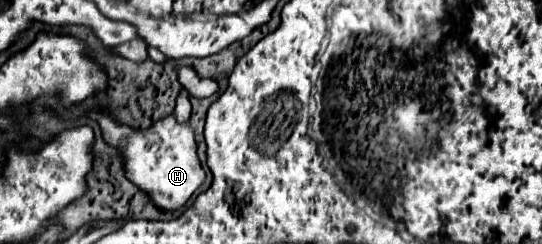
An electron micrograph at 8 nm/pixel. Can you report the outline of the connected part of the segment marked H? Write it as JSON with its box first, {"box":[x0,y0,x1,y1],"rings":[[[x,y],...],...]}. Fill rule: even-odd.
{"box":[90,114,204,210],"rings":[[[90,114],[98,120],[104,140],[120,150],[126,164],[126,176],[138,188],[150,194],[150,200],[160,210],[176,210],[188,202],[188,198],[204,182],[204,170],[196,156],[194,132],[188,124],[176,122],[174,116],[166,116],[148,130],[132,130],[128,126],[118,126],[104,114]]]}

